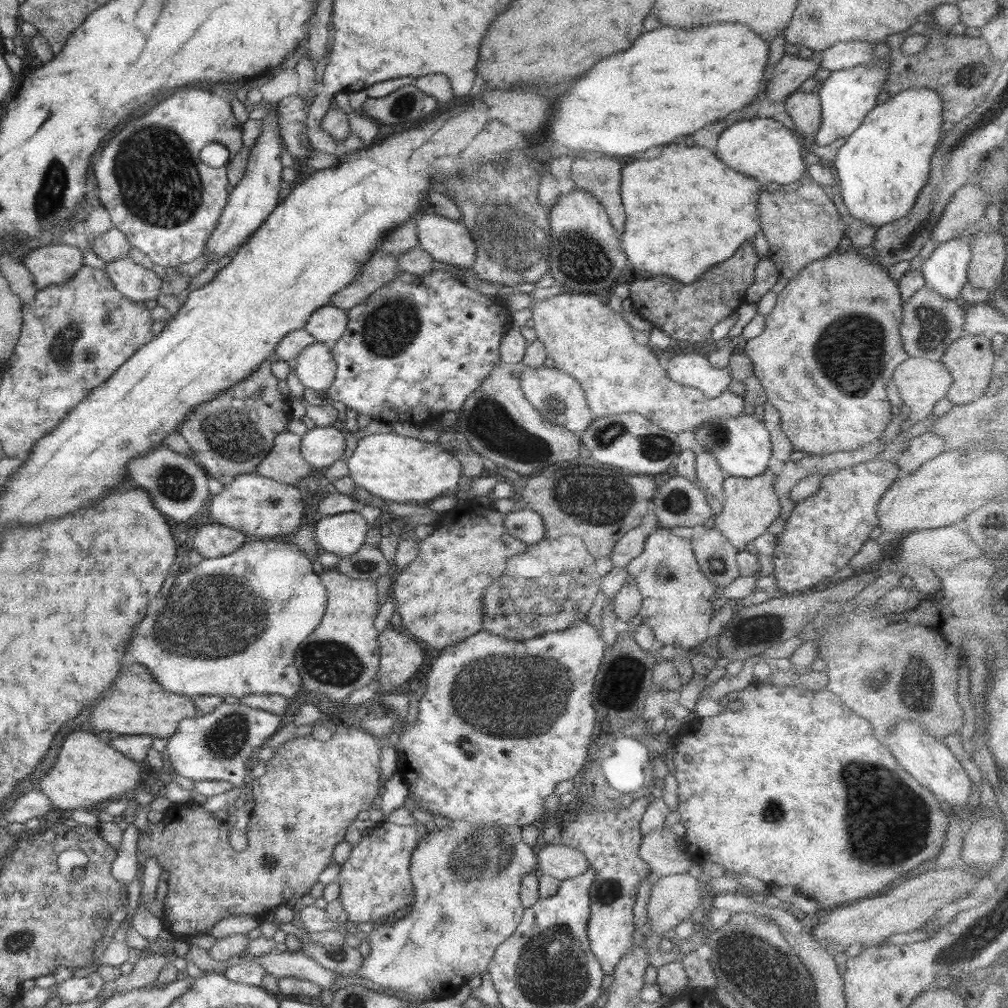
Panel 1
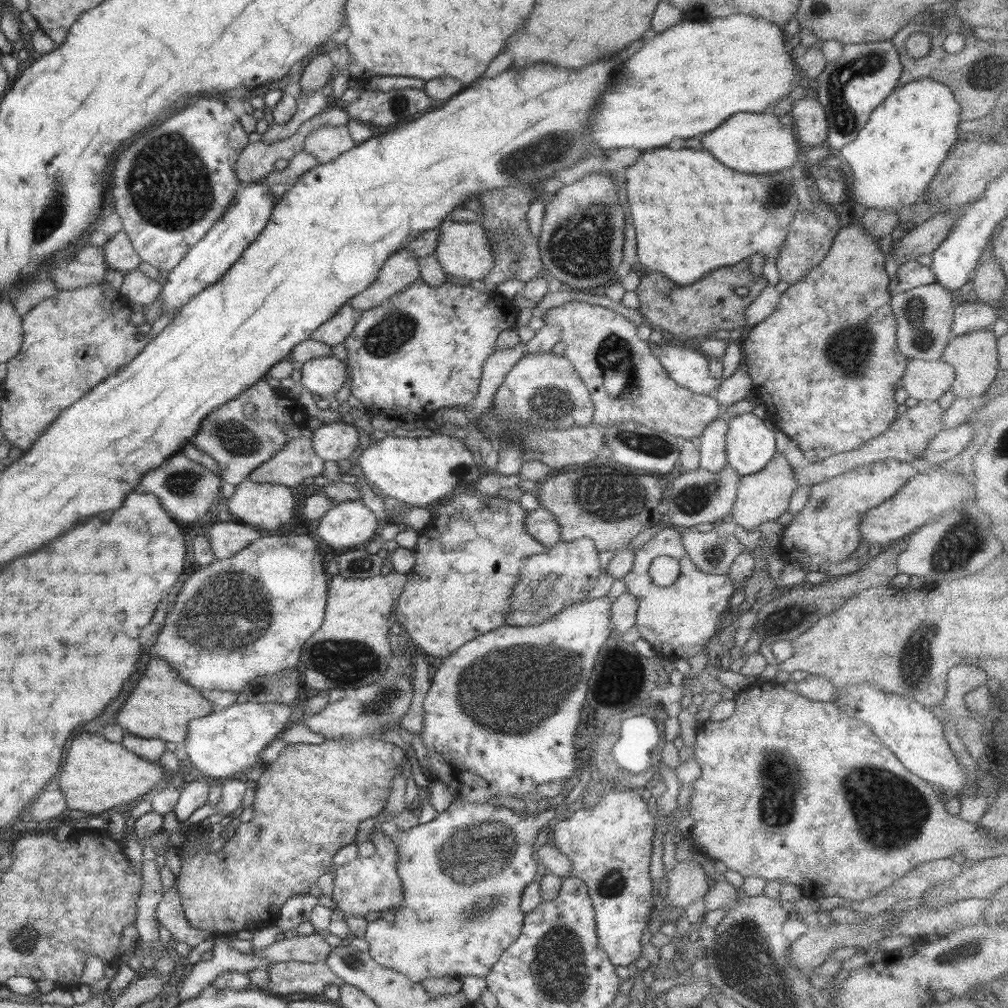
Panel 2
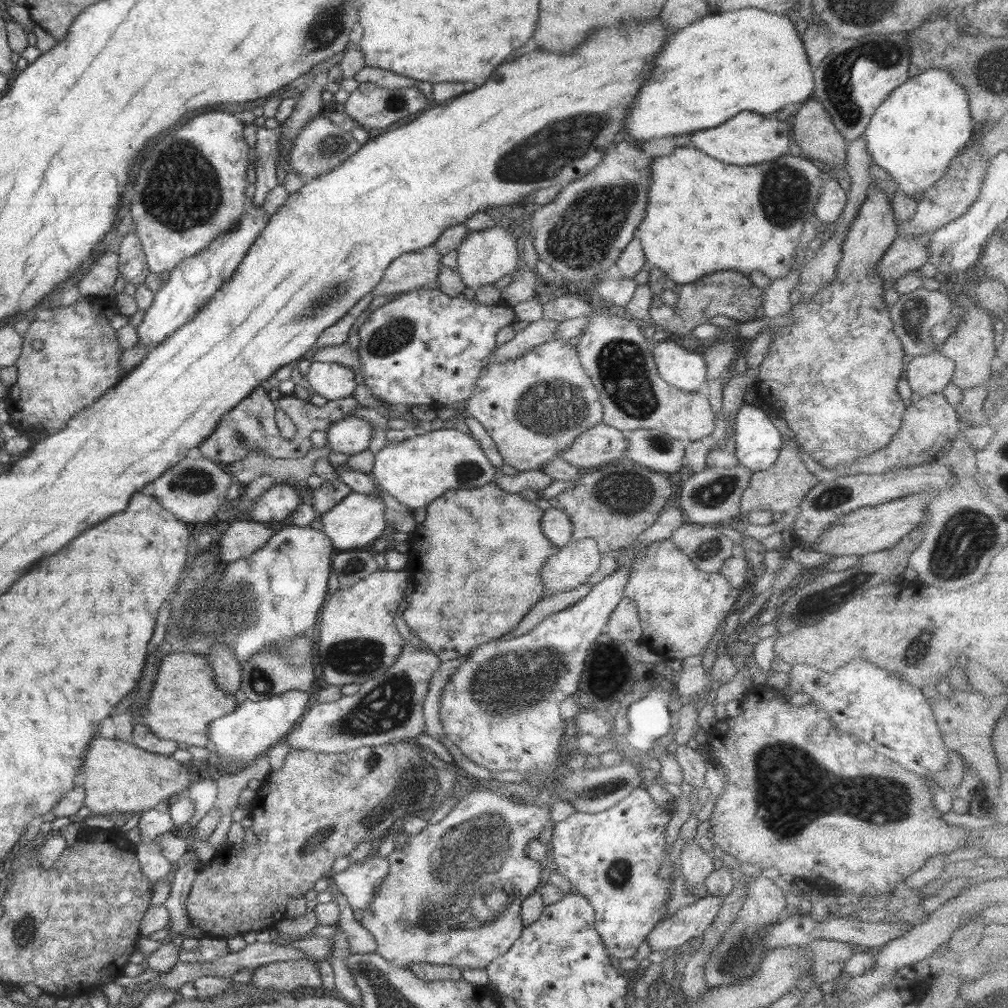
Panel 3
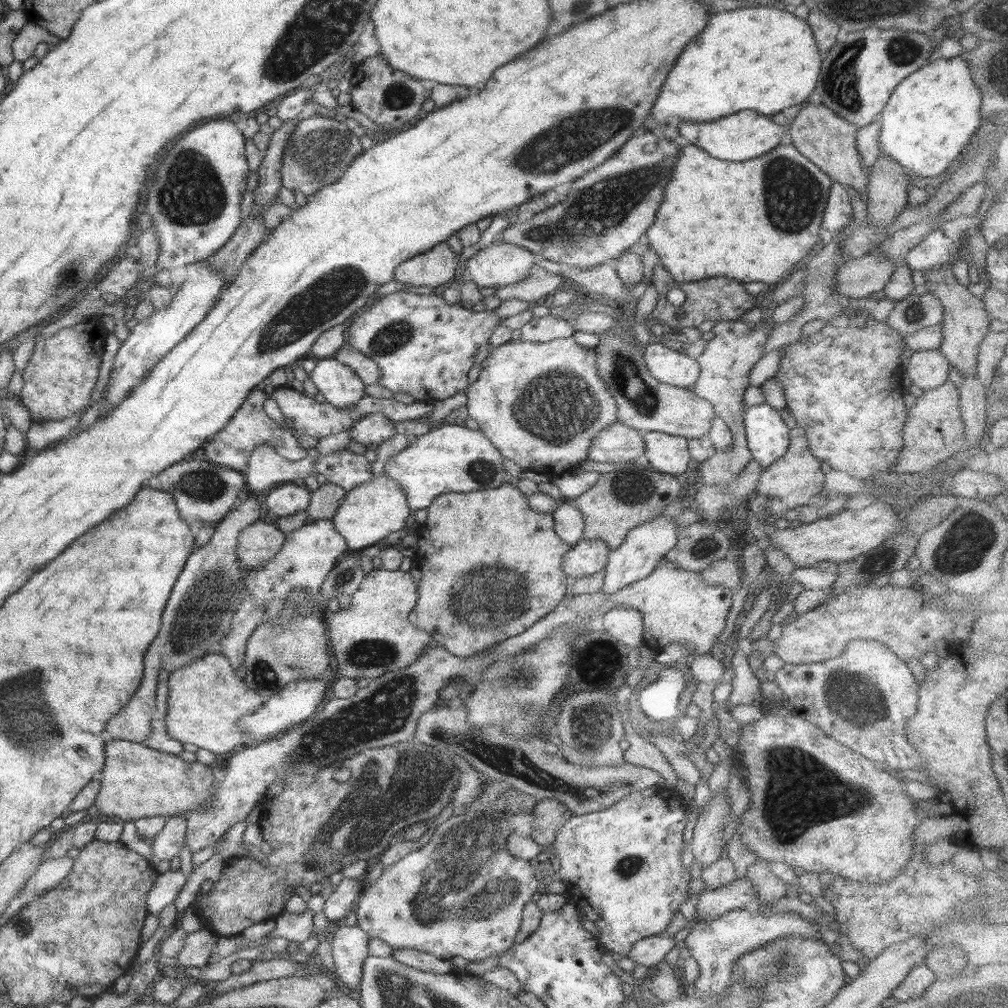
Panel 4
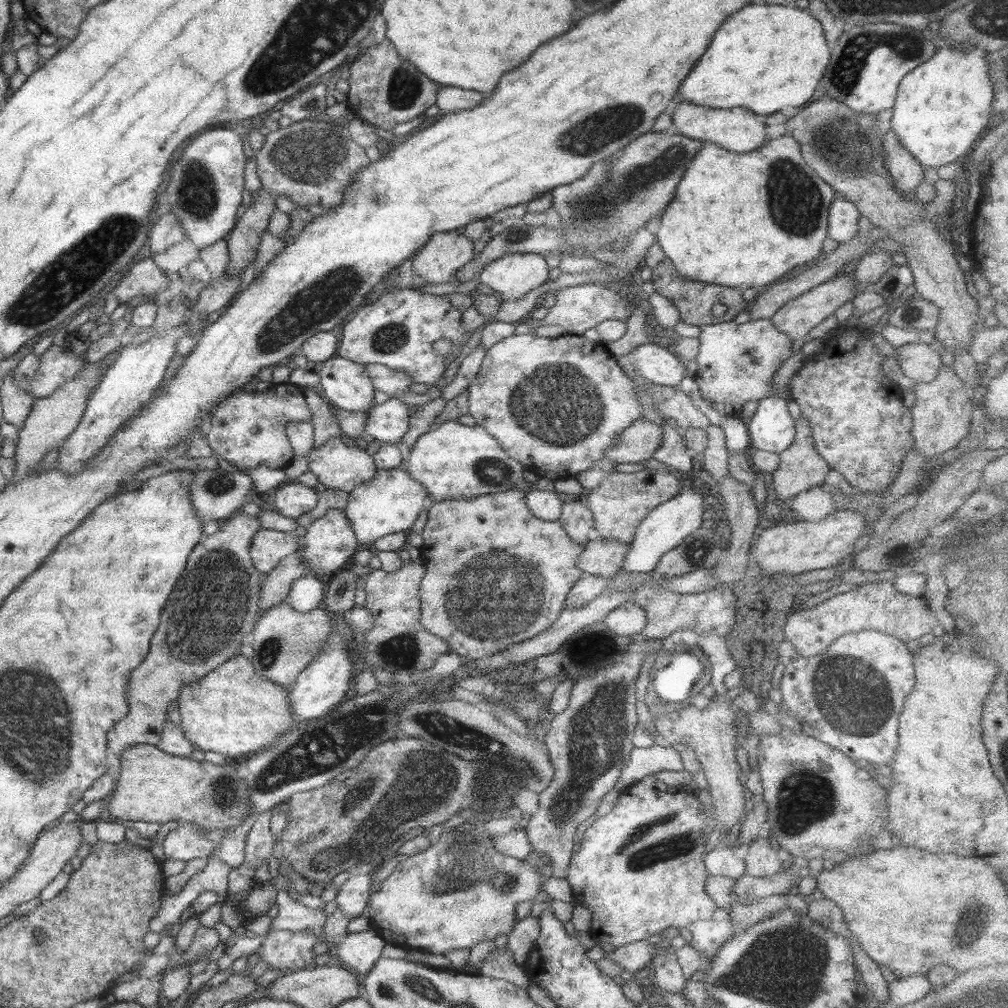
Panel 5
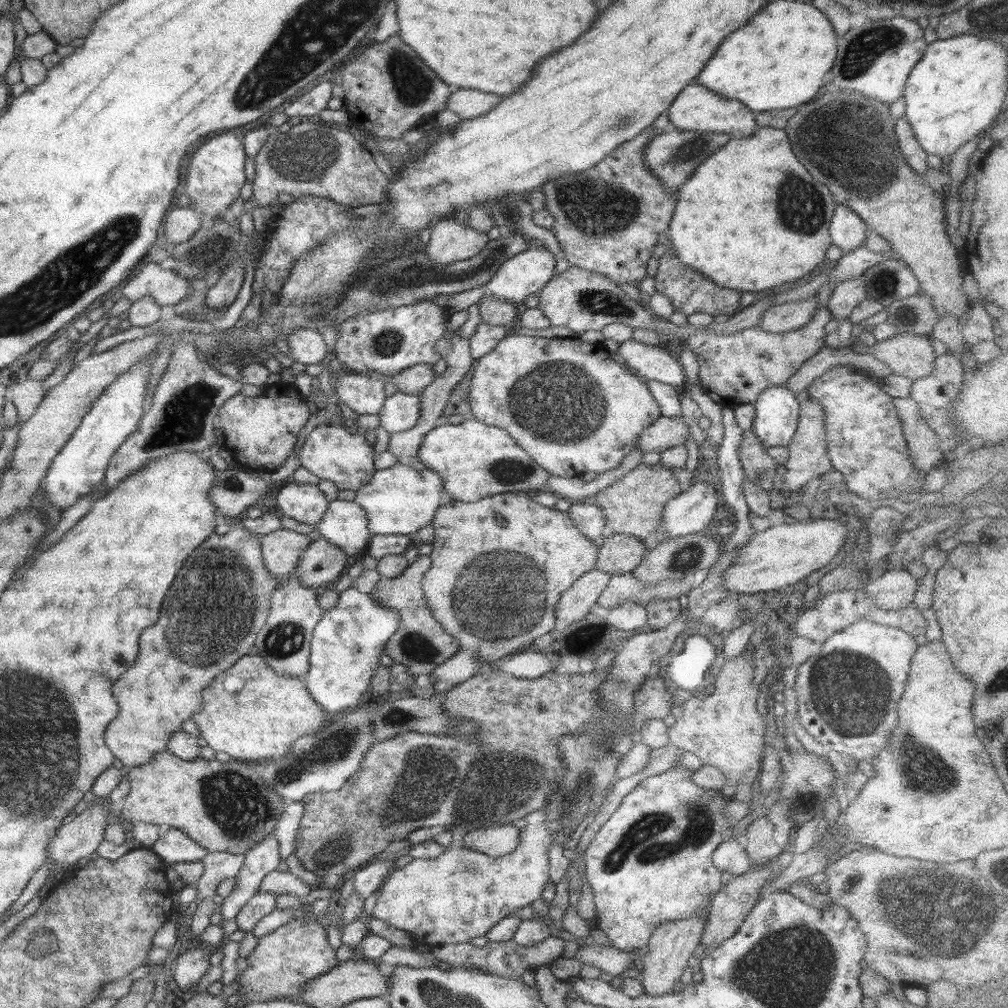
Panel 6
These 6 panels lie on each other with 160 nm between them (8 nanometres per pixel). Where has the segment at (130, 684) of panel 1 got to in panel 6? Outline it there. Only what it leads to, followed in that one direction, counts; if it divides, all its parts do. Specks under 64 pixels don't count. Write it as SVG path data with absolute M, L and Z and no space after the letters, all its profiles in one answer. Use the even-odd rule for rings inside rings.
M247 654L236 661L230 668L214 678L202 693L202 710L191 718L198 724L200 738L218 752L226 752L231 760L254 764L261 758L282 758L301 736L314 734L325 726L332 716L317 704L308 692L306 685L299 678L278 674L258 654Z

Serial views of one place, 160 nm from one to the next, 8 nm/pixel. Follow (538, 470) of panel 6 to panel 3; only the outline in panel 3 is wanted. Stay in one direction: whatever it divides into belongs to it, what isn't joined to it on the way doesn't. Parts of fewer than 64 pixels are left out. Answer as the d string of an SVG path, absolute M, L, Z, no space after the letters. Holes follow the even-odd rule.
M429 426L429 432L424 436L414 435L404 441L388 442L375 455L370 476L379 488L414 511L428 507L447 490L470 490L494 482L497 469L470 435L460 430Z

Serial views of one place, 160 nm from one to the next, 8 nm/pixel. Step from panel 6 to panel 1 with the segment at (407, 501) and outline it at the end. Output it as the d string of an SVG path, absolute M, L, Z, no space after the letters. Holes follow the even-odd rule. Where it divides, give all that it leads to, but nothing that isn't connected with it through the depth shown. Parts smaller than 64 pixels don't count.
M358 512L324 515L315 527L315 542L321 552L335 553L342 560L365 544L369 528Z

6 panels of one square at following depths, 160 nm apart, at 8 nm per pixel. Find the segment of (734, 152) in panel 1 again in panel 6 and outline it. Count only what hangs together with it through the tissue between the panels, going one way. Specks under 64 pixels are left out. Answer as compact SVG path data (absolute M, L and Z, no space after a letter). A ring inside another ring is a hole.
M698 80L688 83L668 108L669 120L676 129L685 131L714 131L730 136L749 137L756 126L756 112L736 99L726 98L701 85Z

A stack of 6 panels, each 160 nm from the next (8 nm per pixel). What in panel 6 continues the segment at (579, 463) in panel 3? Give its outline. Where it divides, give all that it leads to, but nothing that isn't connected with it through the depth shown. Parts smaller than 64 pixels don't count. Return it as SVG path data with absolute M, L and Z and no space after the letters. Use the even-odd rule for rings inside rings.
M660 415L648 429L640 433L636 450L643 452L664 452L674 446L686 445L690 439L688 425L682 417Z

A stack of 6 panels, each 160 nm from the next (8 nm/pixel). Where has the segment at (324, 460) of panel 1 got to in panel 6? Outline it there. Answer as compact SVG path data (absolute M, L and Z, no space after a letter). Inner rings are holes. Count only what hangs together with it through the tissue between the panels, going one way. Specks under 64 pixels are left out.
M399 392L386 398L382 411L378 413L378 426L390 435L404 433L413 428L420 415L420 397Z

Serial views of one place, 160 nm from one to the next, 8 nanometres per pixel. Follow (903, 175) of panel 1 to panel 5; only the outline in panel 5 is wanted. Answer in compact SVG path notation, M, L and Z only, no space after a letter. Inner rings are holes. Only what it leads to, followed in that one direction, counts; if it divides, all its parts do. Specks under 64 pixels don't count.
M958 44L937 47L936 52L926 62L919 64L901 78L892 108L891 129L919 165L937 169L939 166L954 163L970 150L974 142L980 140L982 130L994 113L993 84L985 55L986 51L980 47L971 50L966 49L965 45Z

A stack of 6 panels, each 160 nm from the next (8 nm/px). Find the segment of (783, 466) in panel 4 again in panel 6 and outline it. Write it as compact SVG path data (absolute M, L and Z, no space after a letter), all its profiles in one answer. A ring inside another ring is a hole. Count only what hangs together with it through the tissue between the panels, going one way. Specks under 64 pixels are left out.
M809 399L804 400L799 408L798 429L796 429L796 433L787 447L789 457L786 464L787 471L784 477L784 486L790 492L808 486L809 480L814 476L826 474L835 469L832 468L833 464L826 451L828 440L826 440L825 416L820 404Z

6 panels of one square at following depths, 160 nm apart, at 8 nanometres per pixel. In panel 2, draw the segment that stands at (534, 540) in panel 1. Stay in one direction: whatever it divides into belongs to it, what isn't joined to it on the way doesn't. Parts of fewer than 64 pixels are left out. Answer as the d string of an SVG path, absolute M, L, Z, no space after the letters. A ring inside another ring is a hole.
M543 507L527 512L525 529L528 534L532 535L532 538L535 538L548 549L554 546L561 538L560 527L556 522L556 518Z

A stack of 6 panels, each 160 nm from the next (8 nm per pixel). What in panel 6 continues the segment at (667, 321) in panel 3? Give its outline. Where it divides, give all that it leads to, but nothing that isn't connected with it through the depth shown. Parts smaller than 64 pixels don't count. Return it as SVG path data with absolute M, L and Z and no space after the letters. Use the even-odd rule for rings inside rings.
M669 246L667 251L658 259L660 266L655 276L656 292L667 296L676 311L686 316L703 312L714 318L718 314L732 316L741 308L741 290L729 289L718 286L708 277L705 277L699 270L685 265L677 255L677 252Z

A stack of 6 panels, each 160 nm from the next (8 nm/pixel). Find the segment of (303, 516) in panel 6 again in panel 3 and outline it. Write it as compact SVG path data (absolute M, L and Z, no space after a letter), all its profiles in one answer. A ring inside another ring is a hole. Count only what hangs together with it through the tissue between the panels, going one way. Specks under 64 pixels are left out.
M274 484L246 510L251 512L254 521L278 522L290 518L301 503L301 498L294 487L289 484Z

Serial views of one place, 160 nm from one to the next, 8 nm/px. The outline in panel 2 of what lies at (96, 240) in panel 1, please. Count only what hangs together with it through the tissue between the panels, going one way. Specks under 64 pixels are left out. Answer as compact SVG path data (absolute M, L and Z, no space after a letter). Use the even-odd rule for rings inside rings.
M124 230L116 232L104 245L103 251L108 266L112 270L124 272L125 274L139 268L142 261Z

